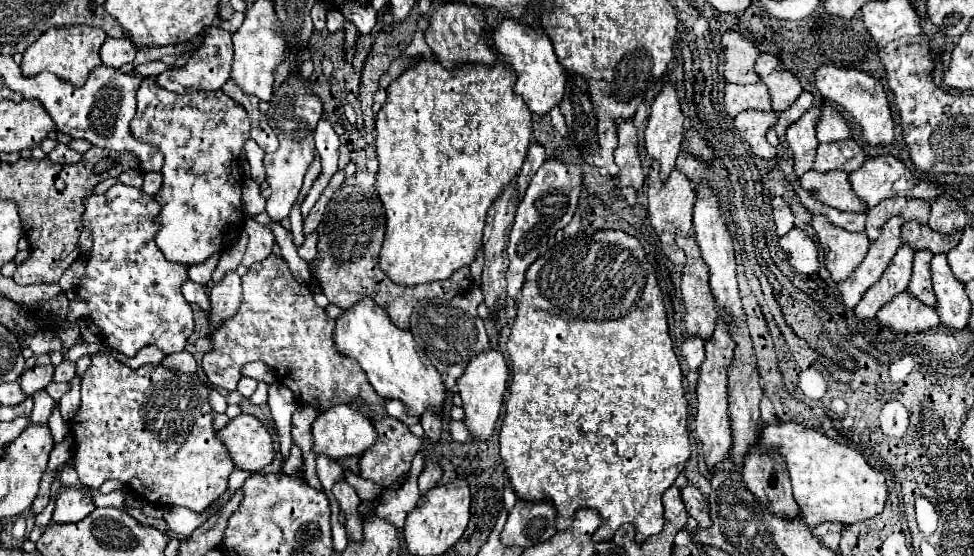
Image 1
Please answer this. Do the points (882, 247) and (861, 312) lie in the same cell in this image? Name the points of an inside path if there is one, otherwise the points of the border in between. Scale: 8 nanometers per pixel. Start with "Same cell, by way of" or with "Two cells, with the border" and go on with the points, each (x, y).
Two cells, with the border (853, 310), (860, 302), (860, 299), (864, 297), (866, 291), (880, 280), (890, 261), (894, 258), (896, 251), (903, 244)

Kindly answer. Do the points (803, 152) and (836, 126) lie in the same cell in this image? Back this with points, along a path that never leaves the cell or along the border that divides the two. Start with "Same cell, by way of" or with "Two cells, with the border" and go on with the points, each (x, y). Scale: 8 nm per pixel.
Two cells, with the border (819, 143), (816, 137), (815, 126), (820, 116), (819, 106), (821, 106), (822, 103)

